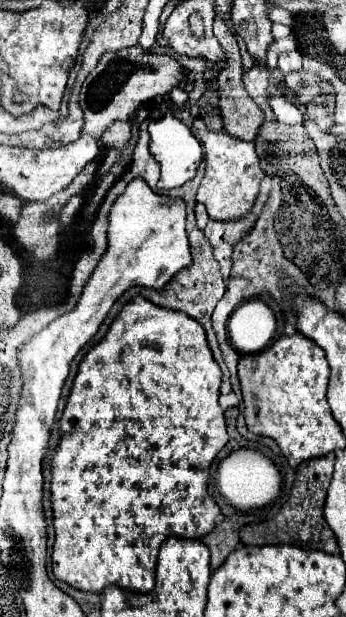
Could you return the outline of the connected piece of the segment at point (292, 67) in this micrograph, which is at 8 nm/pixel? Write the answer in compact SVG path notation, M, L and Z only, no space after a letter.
M285 52L279 56L279 70L283 74L287 72L299 72L301 70L301 64L303 64L303 56L299 52Z

